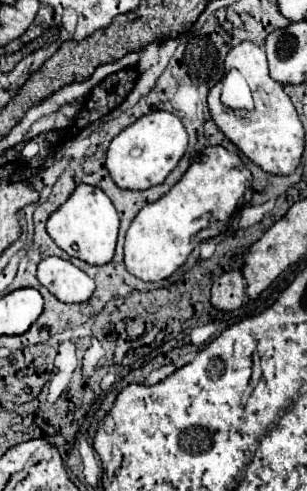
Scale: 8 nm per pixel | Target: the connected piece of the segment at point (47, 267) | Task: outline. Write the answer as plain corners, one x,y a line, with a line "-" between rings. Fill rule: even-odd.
62,257
42,259
38,263
38,281
62,303
82,303
96,289
94,279

